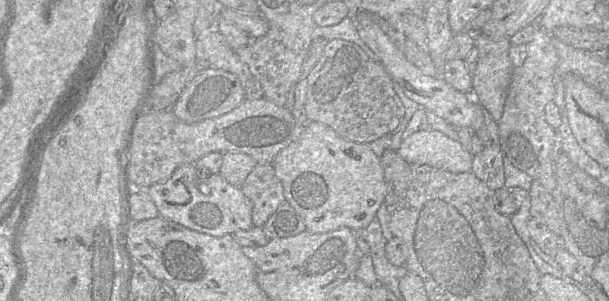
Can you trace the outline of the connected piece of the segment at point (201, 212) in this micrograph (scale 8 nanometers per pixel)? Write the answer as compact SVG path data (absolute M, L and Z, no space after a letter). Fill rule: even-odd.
M194 163L179 166L167 181L153 184L146 191L155 203L159 216L196 232L221 237L226 234L233 234L238 230L247 230L253 227L252 205L240 187L231 185L219 173L211 174L206 179L198 179Z

